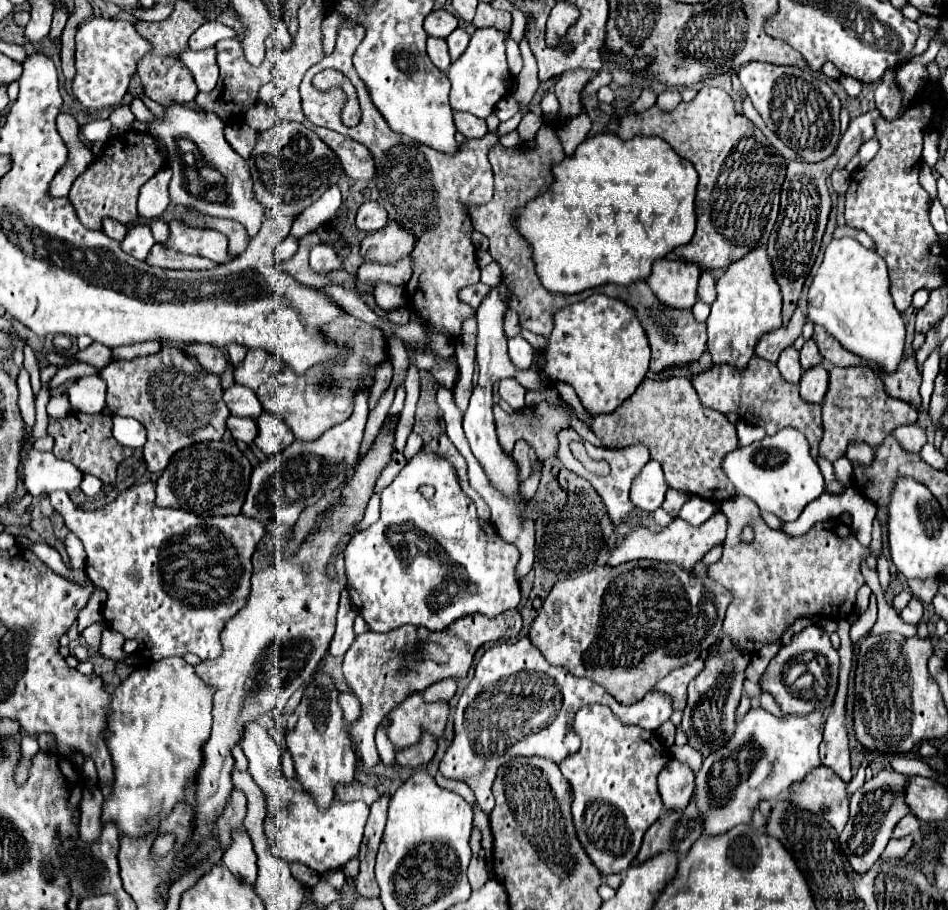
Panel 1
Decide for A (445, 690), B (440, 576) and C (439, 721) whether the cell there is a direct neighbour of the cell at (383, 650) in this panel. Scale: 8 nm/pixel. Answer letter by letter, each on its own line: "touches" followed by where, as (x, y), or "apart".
A: touches (437, 682)
B: touches (471, 614)
C: touches (398, 705)

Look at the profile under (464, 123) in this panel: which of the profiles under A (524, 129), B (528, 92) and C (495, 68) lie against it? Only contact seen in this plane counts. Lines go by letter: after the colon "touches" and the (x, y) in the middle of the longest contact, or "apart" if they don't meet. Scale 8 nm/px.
A: apart
B: apart
C: touches (471, 113)

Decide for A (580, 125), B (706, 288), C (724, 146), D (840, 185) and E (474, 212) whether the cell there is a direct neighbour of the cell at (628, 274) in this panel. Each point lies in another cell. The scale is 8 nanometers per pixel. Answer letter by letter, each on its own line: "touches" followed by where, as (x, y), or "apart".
A: touches (577, 146)
B: apart
C: touches (680, 156)
D: apart
E: touches (526, 241)

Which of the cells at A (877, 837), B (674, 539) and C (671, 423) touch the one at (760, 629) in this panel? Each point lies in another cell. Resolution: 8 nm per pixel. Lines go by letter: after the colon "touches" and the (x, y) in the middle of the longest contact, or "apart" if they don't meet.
A: apart
B: touches (726, 524)
C: touches (728, 499)

